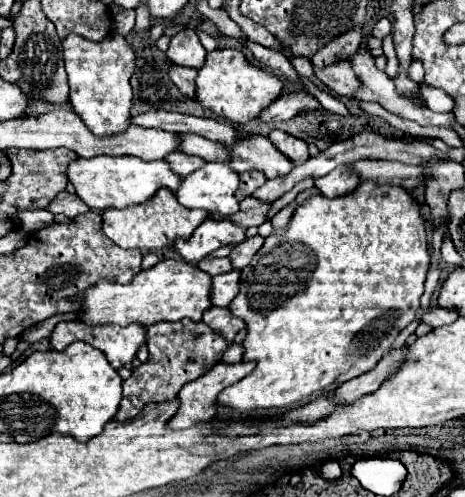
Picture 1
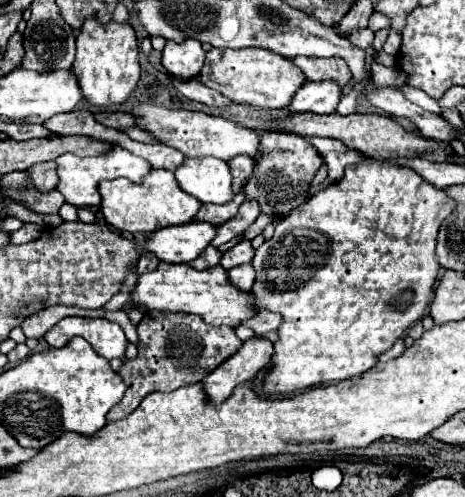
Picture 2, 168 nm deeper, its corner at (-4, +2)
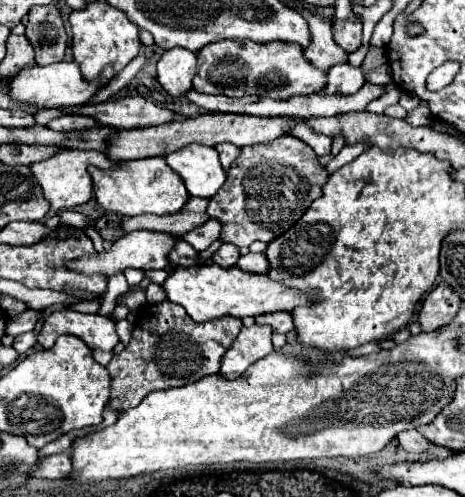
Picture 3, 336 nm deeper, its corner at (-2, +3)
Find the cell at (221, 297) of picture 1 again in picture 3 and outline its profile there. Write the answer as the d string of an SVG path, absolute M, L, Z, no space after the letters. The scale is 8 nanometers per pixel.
M248 252L246 256L240 256L236 266L242 272L250 272L250 274L266 274L266 270L268 270L268 262L266 262L264 254L252 254L252 252Z

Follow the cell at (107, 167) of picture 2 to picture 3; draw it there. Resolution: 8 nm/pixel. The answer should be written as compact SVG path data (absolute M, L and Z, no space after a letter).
M62 150L56 156L42 160L32 168L32 174L36 176L38 184L44 190L46 200L52 204L52 214L64 208L74 208L80 204L86 204L92 198L92 184L88 184L88 166L96 166L100 170L108 170L118 166L118 162L112 162L98 150Z

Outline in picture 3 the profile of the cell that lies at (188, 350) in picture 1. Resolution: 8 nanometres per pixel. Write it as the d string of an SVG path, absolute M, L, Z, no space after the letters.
M166 300L160 302L160 304L142 306L136 314L136 324L134 324L130 344L120 354L114 354L114 358L106 366L110 376L112 376L112 396L110 396L108 406L116 412L124 412L128 408L138 406L148 392L184 386L184 384L196 382L204 376L218 374L220 372L220 360L222 360L224 352L236 340L240 330L242 330L242 320L238 320L238 318L218 318L218 322L200 324L200 322L194 322L182 306L166 302Z

